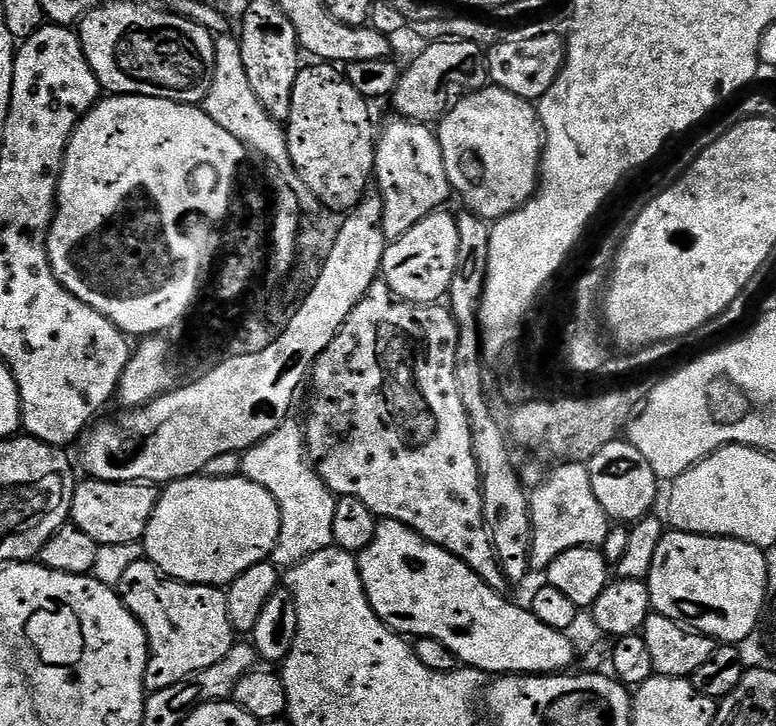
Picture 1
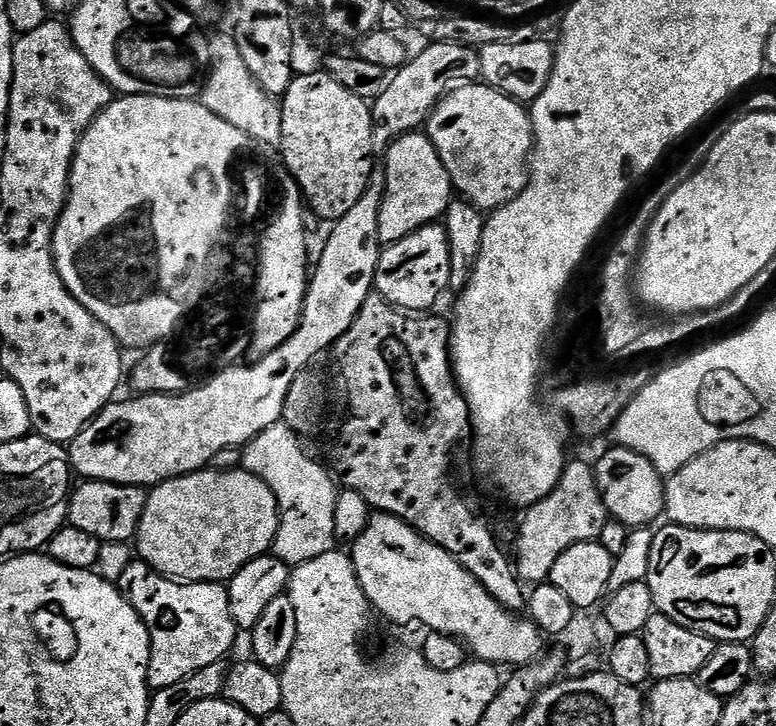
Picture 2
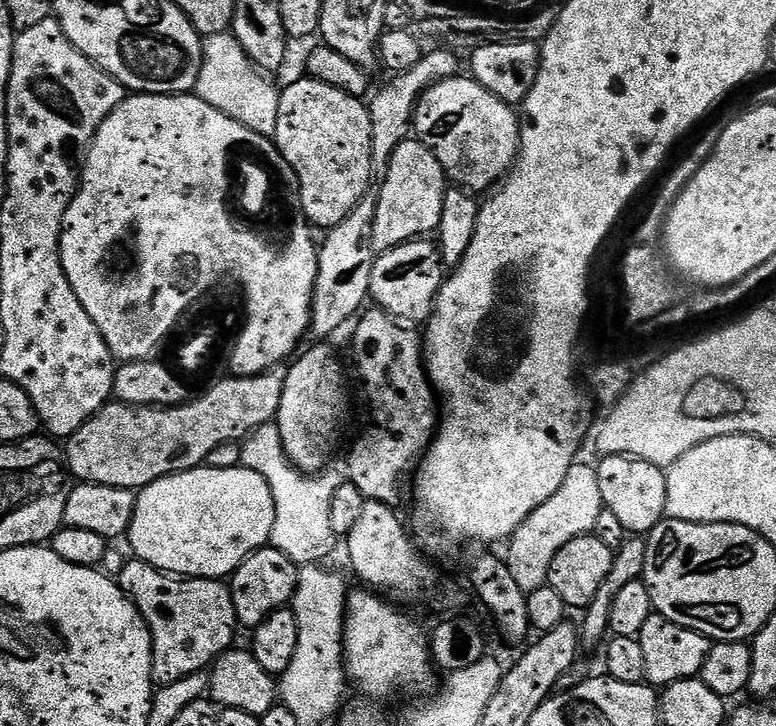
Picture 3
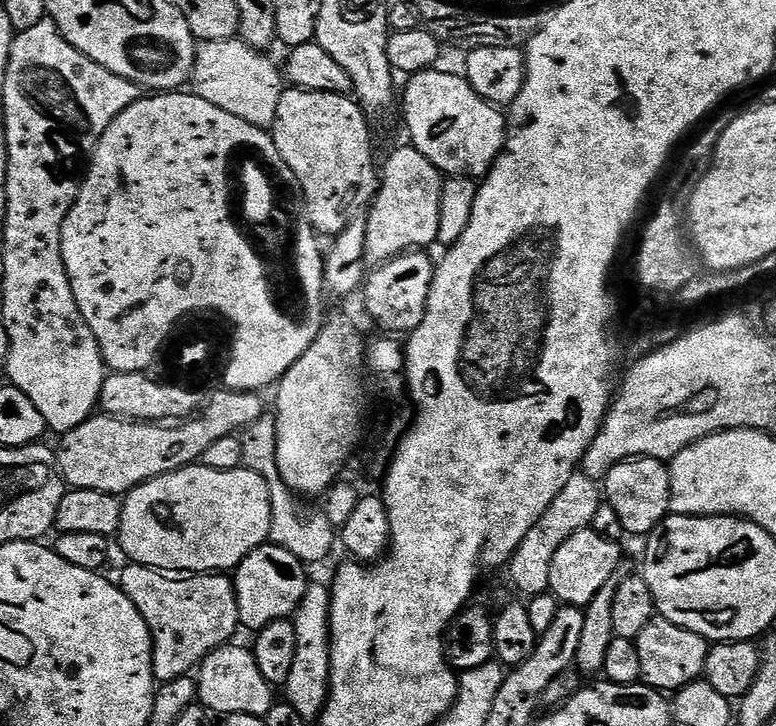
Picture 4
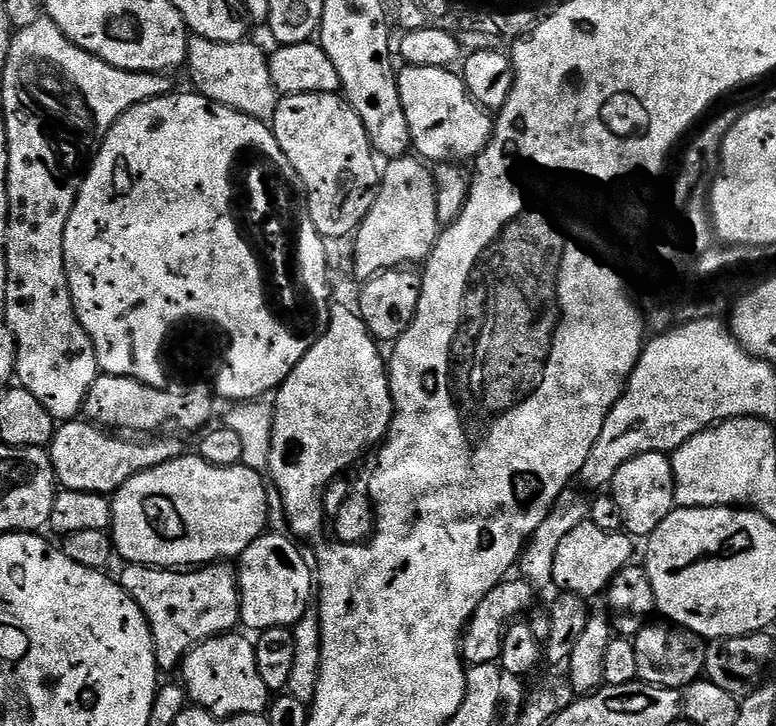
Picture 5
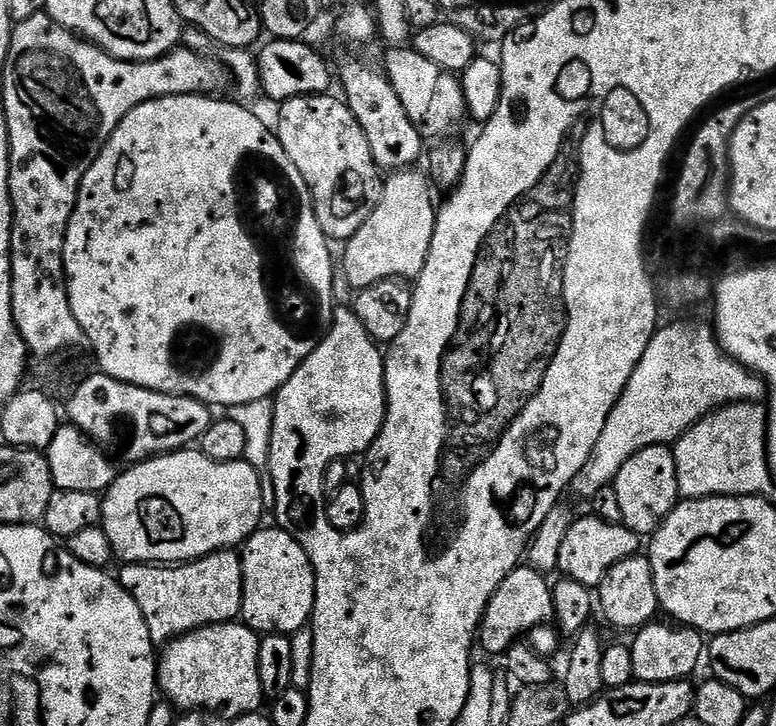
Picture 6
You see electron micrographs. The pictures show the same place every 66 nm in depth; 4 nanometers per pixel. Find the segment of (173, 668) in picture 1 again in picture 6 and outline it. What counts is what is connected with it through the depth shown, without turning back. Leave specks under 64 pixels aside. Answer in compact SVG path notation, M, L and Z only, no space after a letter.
M239 551L211 552L201 560L175 566L124 564L121 569L120 584L138 602L157 646L167 646L179 636L211 624L235 621L244 611L244 561Z

